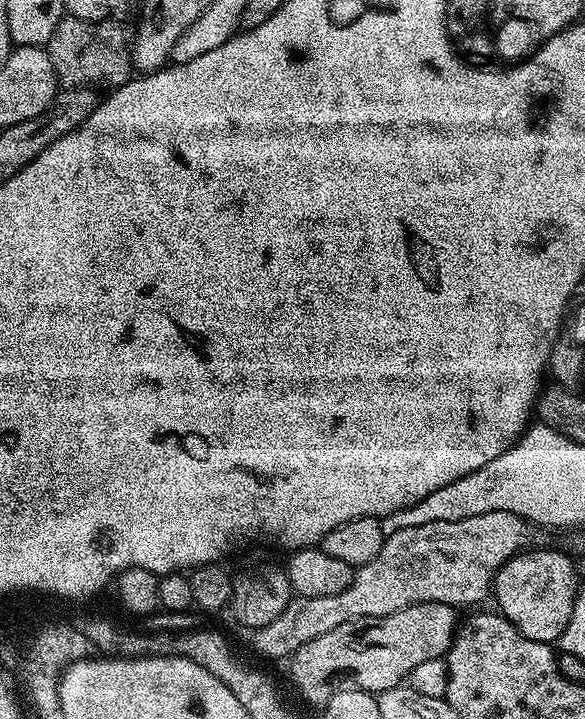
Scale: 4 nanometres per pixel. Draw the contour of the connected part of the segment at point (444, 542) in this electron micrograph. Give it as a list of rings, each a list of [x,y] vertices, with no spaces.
[[[487,512],[486,514],[478,514],[477,516],[462,518],[454,522],[426,522],[422,526],[410,526],[406,530],[398,530],[394,534],[390,534],[386,537],[382,550],[378,550],[378,554],[374,559],[359,565],[359,567],[355,569],[352,584],[344,590],[342,594],[323,596],[322,598],[293,599],[292,603],[286,606],[286,610],[282,610],[282,614],[280,614],[274,622],[270,622],[266,626],[255,629],[253,636],[256,637],[253,638],[252,644],[264,656],[285,656],[285,658],[288,658],[295,654],[302,646],[306,646],[306,642],[314,642],[314,638],[322,638],[322,634],[334,630],[334,626],[342,626],[342,622],[350,622],[358,618],[378,618],[386,614],[394,614],[398,610],[406,610],[415,604],[450,604],[453,606],[461,606],[460,604],[476,604],[472,606],[483,605],[480,603],[482,603],[487,596],[489,599],[490,593],[494,588],[496,574],[500,571],[500,567],[503,566],[511,556],[517,556],[520,552],[531,549],[534,544],[532,539],[534,539],[536,535],[538,535],[538,532],[533,525],[522,519],[522,517],[515,516],[509,512]]]

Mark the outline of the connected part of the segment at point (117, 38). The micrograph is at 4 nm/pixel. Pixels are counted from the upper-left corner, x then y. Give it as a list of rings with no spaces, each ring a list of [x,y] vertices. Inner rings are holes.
[[[66,14],[60,19],[58,26],[54,26],[54,34],[48,40],[46,51],[50,62],[54,62],[56,79],[65,89],[105,84],[105,89],[115,90],[128,83],[134,72],[130,40],[127,35],[124,37],[124,32],[118,25],[112,23],[111,19],[83,20]]]

